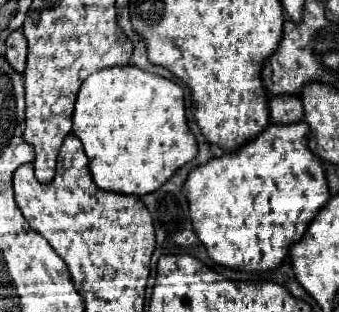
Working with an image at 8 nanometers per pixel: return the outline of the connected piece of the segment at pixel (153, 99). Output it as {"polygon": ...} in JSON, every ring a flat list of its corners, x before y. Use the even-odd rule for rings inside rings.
{"polygon":[[134,65,110,67,90,75,78,93,72,117,72,133,82,141,86,157,90,161,90,173,98,189,124,195,146,195,162,187,176,169,192,161,198,153,194,135,186,125,184,115,184,89,172,79,146,73]]}

